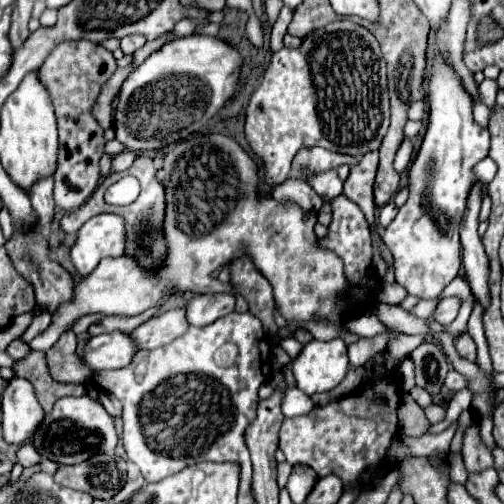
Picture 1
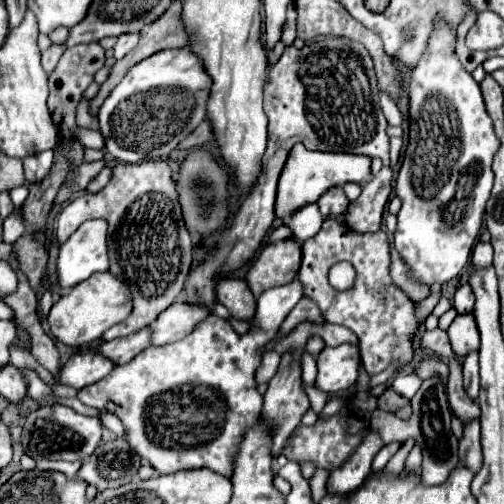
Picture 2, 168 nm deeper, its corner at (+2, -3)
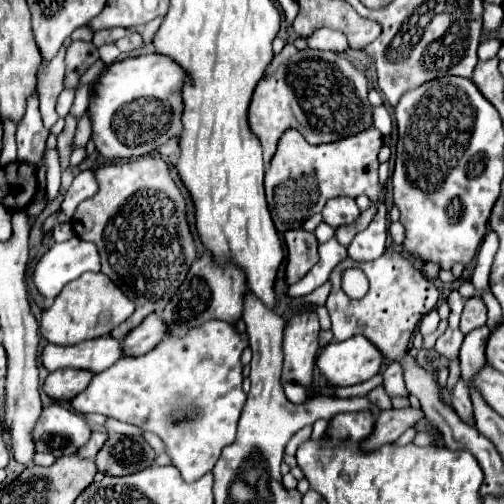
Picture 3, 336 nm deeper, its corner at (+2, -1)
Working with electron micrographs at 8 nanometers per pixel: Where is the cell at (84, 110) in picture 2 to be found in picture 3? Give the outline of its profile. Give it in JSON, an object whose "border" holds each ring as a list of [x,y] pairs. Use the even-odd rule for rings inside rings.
{"border":[[[66,116],[66,126],[58,134],[58,156],[60,156],[60,168],[66,170],[70,166],[70,154],[72,154],[72,140],[76,130],[76,118]]]}

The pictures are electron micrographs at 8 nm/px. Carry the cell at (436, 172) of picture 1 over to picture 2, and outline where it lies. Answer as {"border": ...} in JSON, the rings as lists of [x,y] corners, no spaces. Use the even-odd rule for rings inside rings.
{"border":[[[434,16],[434,32],[422,52],[422,60],[412,72],[410,80],[410,140],[404,152],[402,168],[396,178],[396,194],[402,200],[402,208],[398,212],[398,228],[394,232],[394,248],[402,256],[408,266],[408,280],[420,282],[426,286],[446,284],[468,264],[472,248],[478,240],[482,216],[486,208],[486,200],[490,198],[494,174],[492,174],[492,158],[498,150],[498,138],[494,136],[492,120],[486,114],[482,92],[478,82],[468,74],[456,52],[454,52],[456,36],[442,20],[442,16]]]}

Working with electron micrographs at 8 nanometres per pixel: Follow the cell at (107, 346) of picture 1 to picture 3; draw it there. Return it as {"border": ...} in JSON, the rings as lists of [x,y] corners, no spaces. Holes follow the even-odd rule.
{"border":[[[62,368],[48,374],[48,378],[44,380],[44,392],[58,402],[70,402],[76,394],[80,394],[88,386],[90,378],[92,374],[88,370]]]}

